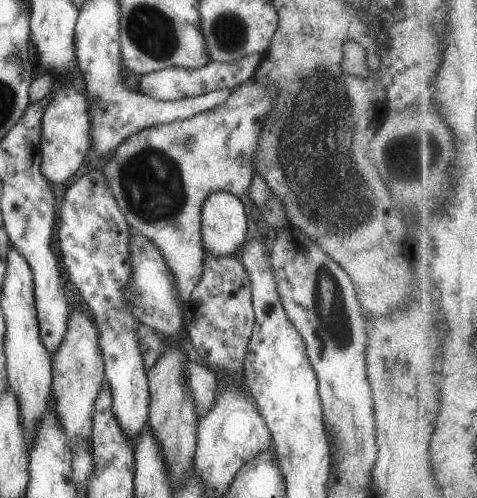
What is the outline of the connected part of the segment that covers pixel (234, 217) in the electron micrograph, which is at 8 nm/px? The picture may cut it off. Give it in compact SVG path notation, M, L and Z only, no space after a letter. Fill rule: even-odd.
M228 191L211 192L200 208L201 242L205 255L234 256L245 243L247 224L243 211L244 198L235 197Z

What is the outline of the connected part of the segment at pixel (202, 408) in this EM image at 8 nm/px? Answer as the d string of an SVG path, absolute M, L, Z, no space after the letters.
M185 362L183 370L185 370L185 380L187 380L186 387L191 392L195 412L197 412L197 420L199 420L211 408L213 394L217 388L217 378L206 368L195 363Z

